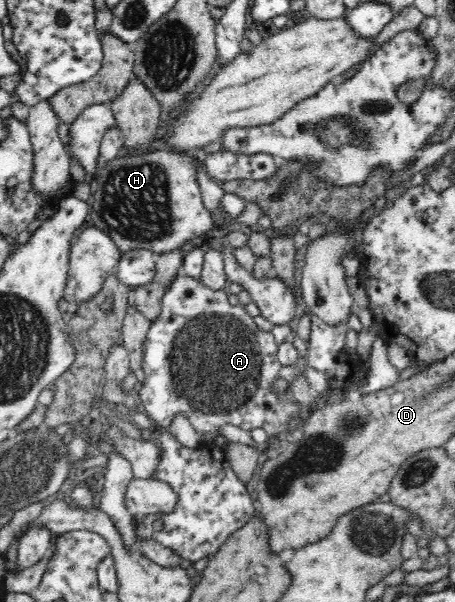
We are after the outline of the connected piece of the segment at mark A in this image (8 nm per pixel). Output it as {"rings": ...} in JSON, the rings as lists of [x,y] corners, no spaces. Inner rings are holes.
{"rings":[[[177,275],[162,296],[162,310],[151,321],[143,345],[141,368],[144,380],[141,381],[140,398],[146,414],[156,424],[168,427],[176,412],[185,412],[198,434],[212,432],[224,424],[234,424],[242,430],[263,428],[269,436],[285,436],[290,418],[303,419],[306,410],[294,403],[291,393],[278,399],[272,391],[272,382],[279,377],[282,363],[276,352],[278,344],[273,334],[256,326],[244,307],[231,306],[228,292],[208,288],[199,279]]]}

